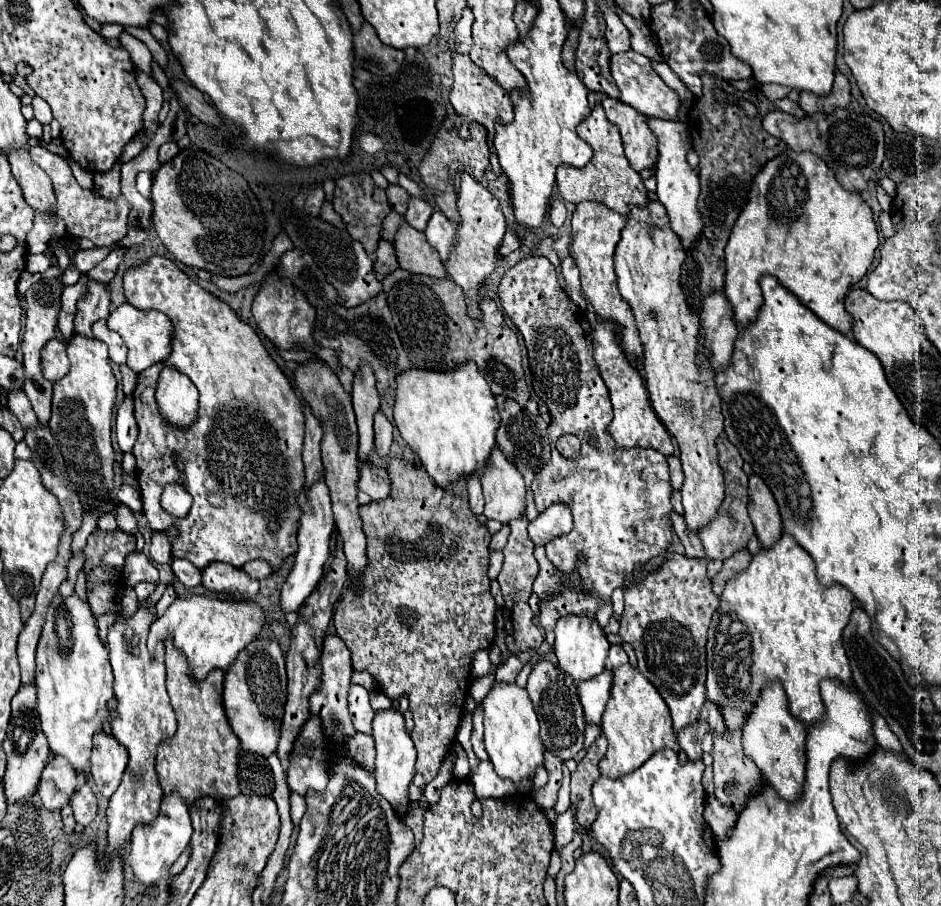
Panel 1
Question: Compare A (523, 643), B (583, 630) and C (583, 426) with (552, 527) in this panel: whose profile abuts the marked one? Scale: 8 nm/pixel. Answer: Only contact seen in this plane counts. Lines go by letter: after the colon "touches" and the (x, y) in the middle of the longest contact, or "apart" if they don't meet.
A: touches (528, 534)
B: apart
C: touches (564, 533)

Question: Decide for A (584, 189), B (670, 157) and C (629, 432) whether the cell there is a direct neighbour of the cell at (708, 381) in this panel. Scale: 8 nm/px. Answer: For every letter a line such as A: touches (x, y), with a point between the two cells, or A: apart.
A: touches (636, 206)
B: touches (670, 225)
C: touches (652, 405)

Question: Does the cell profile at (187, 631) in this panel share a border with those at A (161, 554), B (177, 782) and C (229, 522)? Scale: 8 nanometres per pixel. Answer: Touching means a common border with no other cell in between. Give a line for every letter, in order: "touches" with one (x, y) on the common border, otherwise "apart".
A: apart
B: touches (188, 665)
C: apart

